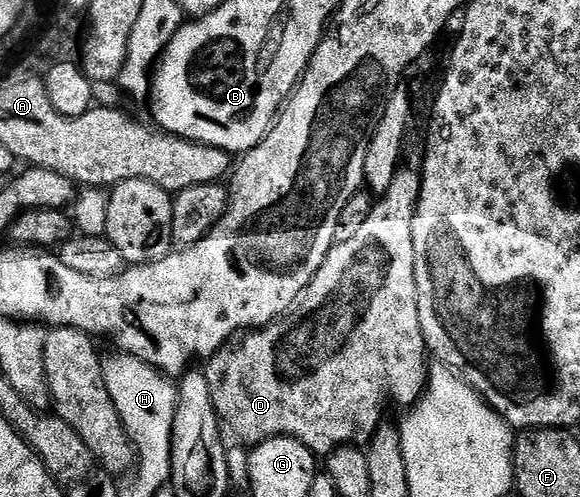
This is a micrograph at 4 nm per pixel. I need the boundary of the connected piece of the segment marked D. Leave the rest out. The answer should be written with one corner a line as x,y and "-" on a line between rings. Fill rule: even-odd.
420,153
411,154
395,180
391,180
388,192
380,195
363,228
351,240
329,249
327,260
315,272
315,280
307,284
292,310
267,326
248,331
238,346
222,346
204,363
203,373
211,388
215,412
238,443
252,448
268,438
298,438
314,455
328,456
340,446
368,443
383,424
381,417
388,398
412,408
424,394
431,362
419,324
413,239
413,213
421,191
423,158

